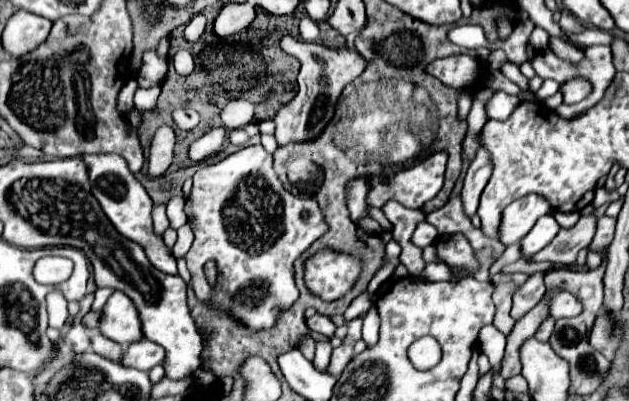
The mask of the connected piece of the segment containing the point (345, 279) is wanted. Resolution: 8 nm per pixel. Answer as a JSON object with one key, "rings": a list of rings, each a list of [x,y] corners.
{"rings":[[[323,249],[305,263],[305,283],[323,299],[339,299],[351,289],[359,271],[359,259]]]}

